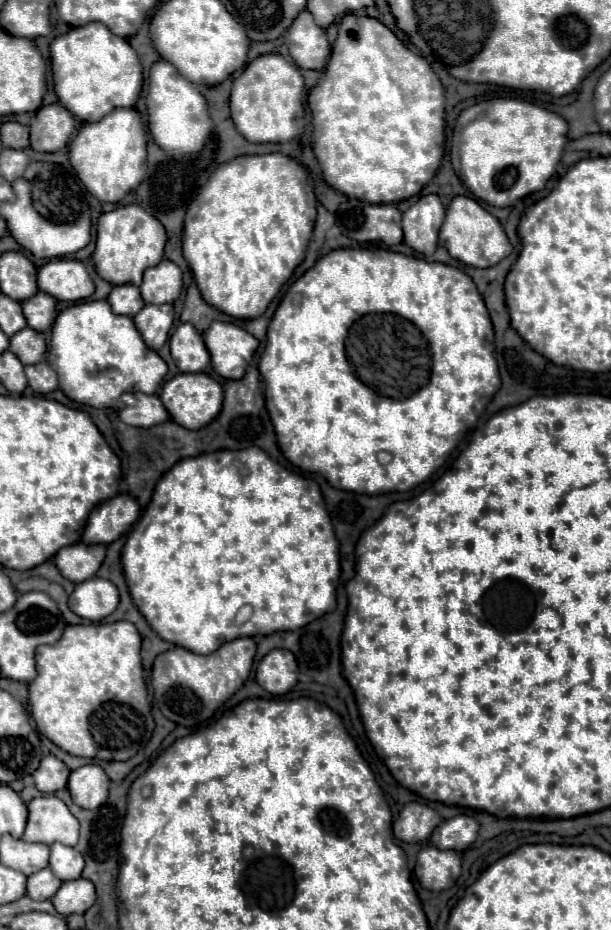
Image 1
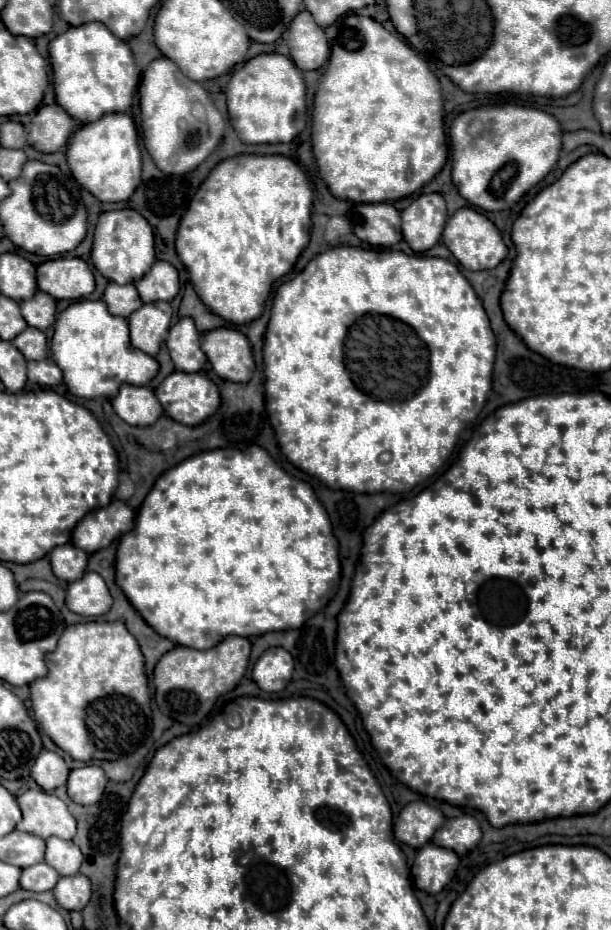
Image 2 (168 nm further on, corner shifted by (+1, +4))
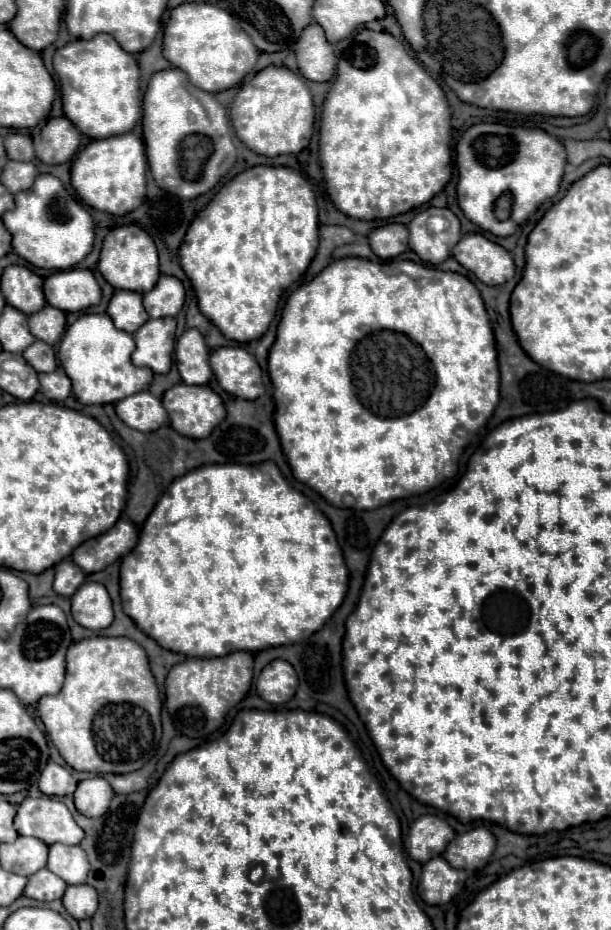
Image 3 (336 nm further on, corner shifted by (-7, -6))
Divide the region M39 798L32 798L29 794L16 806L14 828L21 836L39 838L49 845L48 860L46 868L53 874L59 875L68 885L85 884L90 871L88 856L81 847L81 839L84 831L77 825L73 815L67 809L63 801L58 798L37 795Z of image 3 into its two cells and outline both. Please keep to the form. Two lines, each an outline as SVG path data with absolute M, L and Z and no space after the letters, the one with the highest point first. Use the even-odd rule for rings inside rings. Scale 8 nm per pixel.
M29 794L26 798L16 806L16 815L14 818L14 828L21 836L39 838L46 844L55 843L65 845L80 845L81 839L84 837L84 831L77 825L73 815L67 809L63 801L58 798L47 797L47 795L37 795L39 798L32 798Z
M49 845L46 868L68 885L85 884L90 871L88 856L81 845Z

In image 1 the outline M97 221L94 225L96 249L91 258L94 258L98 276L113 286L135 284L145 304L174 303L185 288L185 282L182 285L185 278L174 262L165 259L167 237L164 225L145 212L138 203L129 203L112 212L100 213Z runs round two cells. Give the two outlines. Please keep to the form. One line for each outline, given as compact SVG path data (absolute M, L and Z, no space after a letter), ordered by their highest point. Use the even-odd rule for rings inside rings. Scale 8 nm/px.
M138 203L127 204L112 210L100 213L94 225L94 265L100 278L113 286L135 284L139 287L147 268L157 266L165 259L164 247L166 231L164 225L154 216L145 212Z
M163 259L157 266L145 270L139 284L140 295L145 304L174 303L185 288L182 280L185 278L180 268L171 260Z

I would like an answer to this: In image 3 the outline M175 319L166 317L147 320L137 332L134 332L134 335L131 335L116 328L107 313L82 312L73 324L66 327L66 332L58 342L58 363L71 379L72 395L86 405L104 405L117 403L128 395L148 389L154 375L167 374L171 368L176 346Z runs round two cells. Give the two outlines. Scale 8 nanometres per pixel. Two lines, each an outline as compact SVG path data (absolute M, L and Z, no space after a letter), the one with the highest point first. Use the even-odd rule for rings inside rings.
M82 312L73 324L66 327L66 332L58 342L57 359L71 379L72 395L86 405L104 405L117 403L141 390L146 390L154 377L151 369L133 365L133 335L119 330L108 314Z
M156 318L150 319L134 332L134 351L132 352L131 361L133 365L138 367L146 367L152 370L154 375L167 374L169 372L176 346L176 318Z

